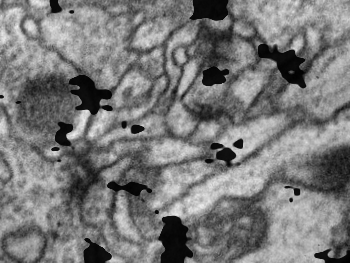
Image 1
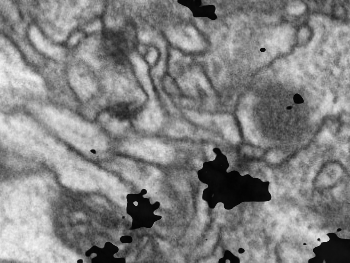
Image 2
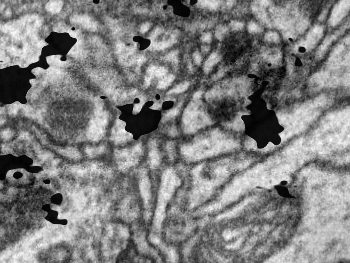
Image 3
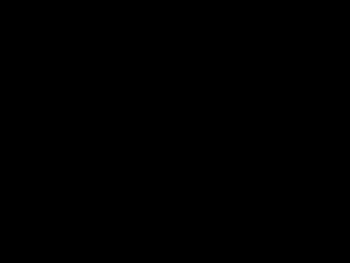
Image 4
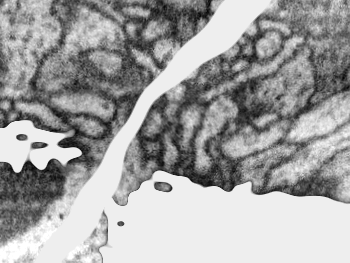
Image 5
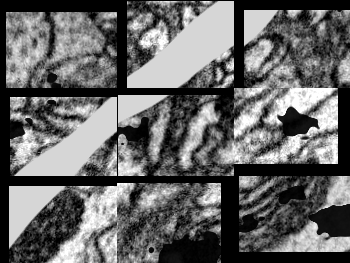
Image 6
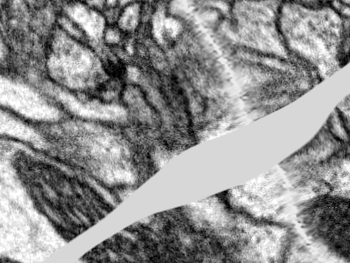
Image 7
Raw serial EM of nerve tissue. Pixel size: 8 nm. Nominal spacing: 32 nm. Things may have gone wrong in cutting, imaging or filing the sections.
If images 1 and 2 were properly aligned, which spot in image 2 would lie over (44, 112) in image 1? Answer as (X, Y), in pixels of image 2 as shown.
(284, 119)

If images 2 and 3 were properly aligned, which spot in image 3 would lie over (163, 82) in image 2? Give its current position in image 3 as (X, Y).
(186, 82)

